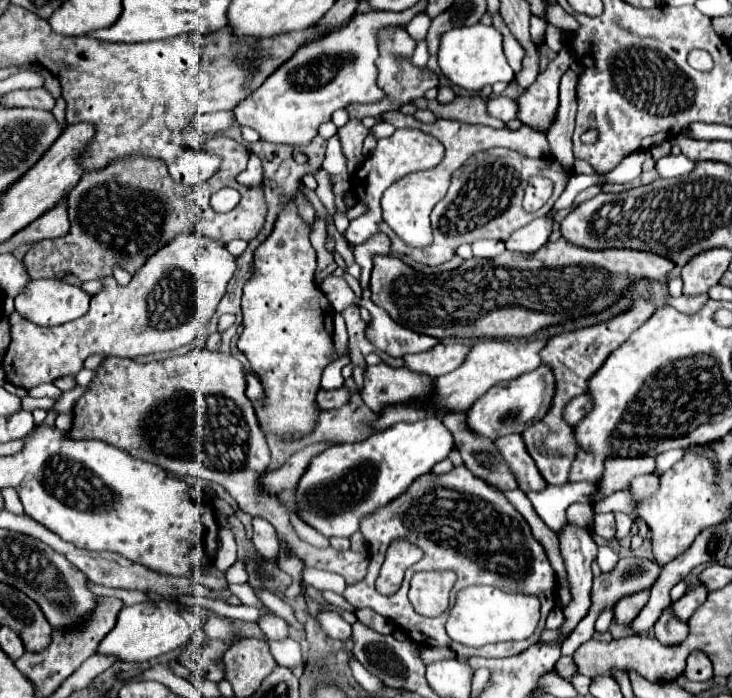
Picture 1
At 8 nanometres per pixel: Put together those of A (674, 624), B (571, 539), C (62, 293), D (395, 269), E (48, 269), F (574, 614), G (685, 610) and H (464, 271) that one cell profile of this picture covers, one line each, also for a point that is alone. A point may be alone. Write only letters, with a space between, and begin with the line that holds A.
A
B F
C
D H
E
G

